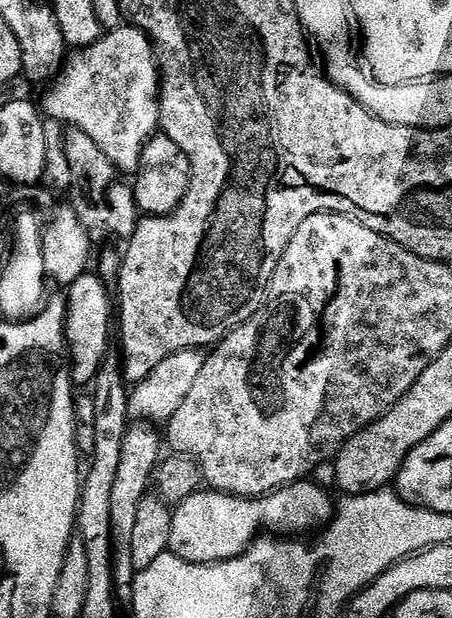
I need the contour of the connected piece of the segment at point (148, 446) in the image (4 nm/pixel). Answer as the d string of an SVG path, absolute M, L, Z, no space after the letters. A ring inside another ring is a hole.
M148 422L130 423L127 434L123 434L123 451L119 461L119 471L113 483L111 493L111 542L113 543L113 586L117 599L121 602L132 601L133 580L137 577L135 566L131 562L131 537L135 518L139 515L139 502L150 495L157 466L163 459L163 436L156 427Z

